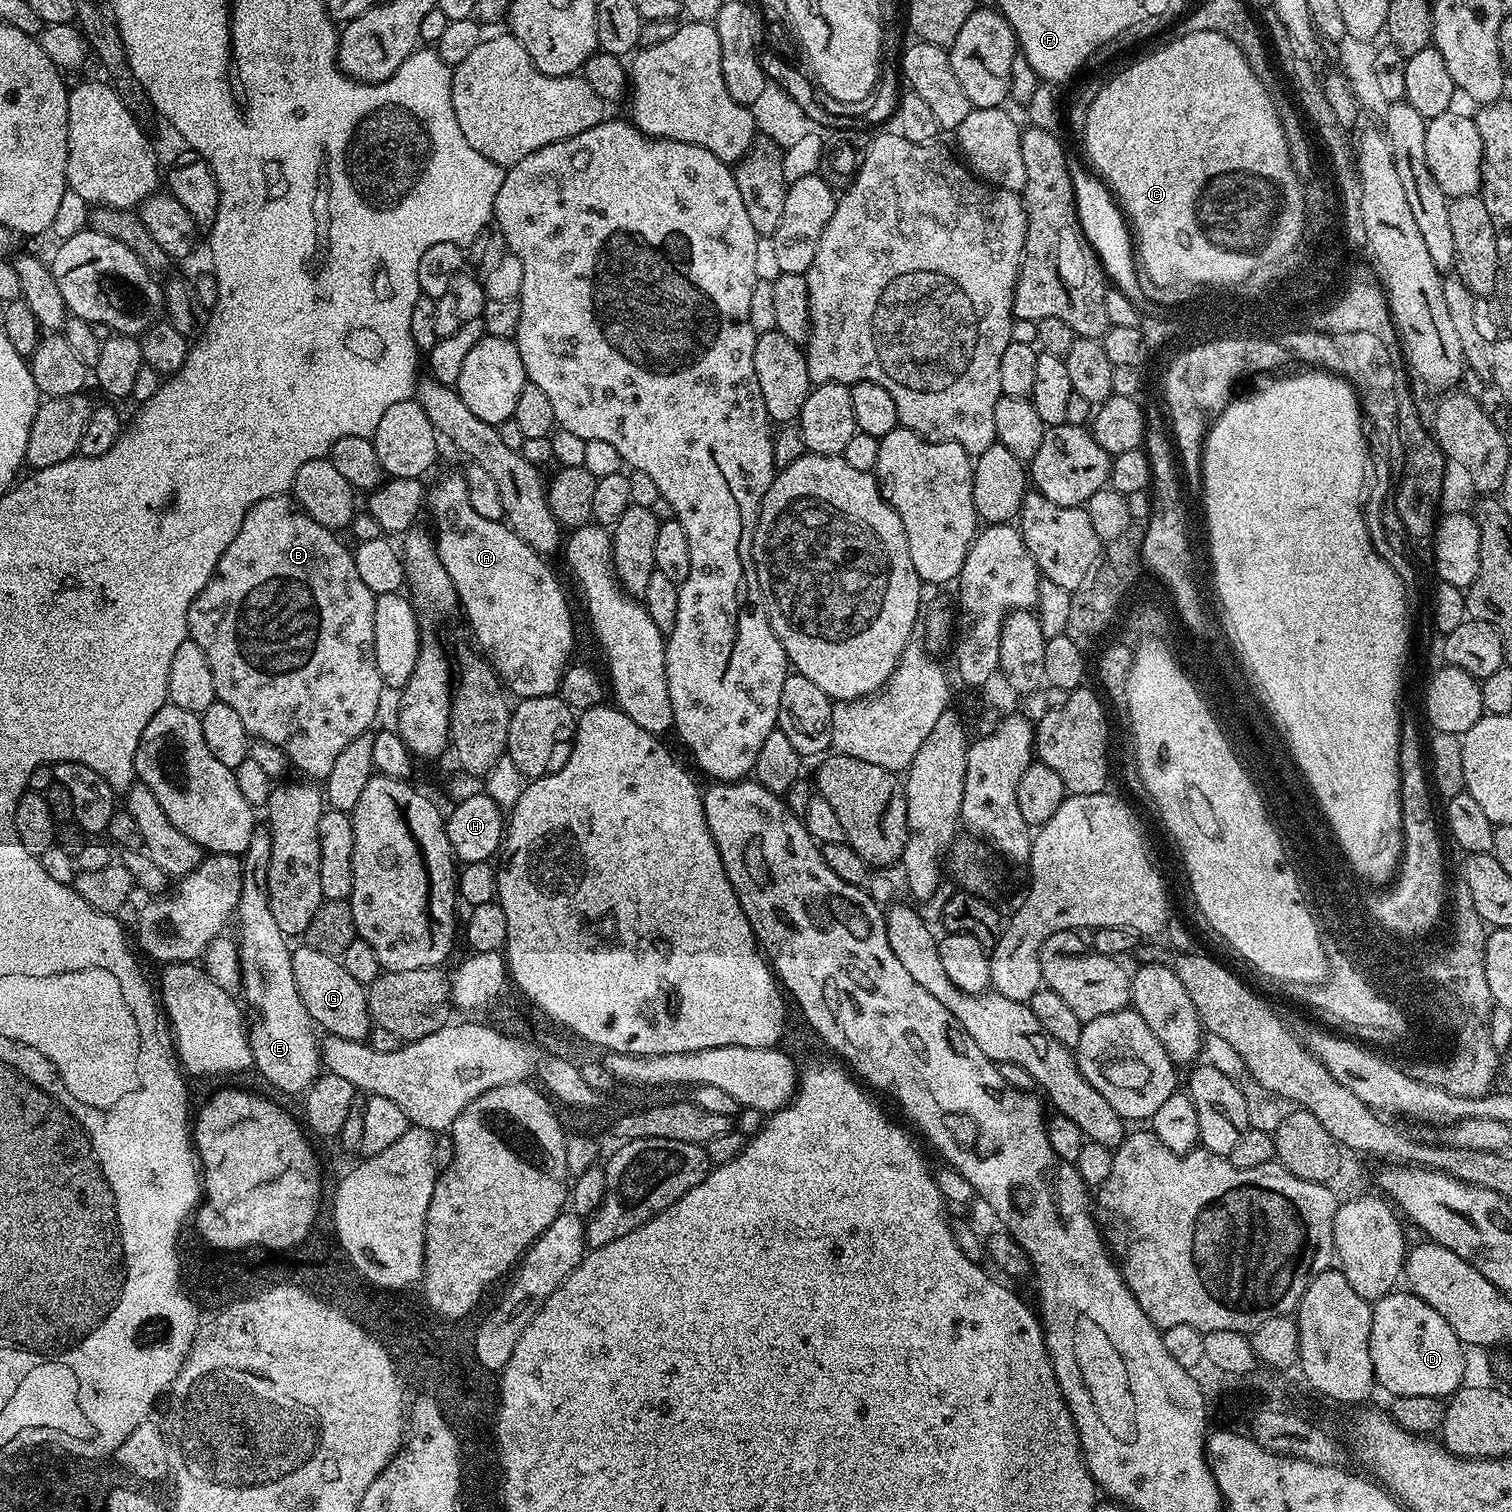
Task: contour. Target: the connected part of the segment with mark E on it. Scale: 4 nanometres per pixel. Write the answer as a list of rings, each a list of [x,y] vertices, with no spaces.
[[[258,826],[252,831],[250,846],[242,853],[242,890],[236,903],[235,923],[240,923],[238,945],[241,958],[242,995],[256,1011],[260,1024],[251,1025],[248,1044],[252,1047],[255,1071],[265,1076],[267,1083],[287,1086],[293,1094],[303,1094],[322,1075],[321,1041],[316,1040],[314,1027],[306,1006],[294,986],[292,948],[289,937],[278,930],[274,914],[270,914],[270,850],[269,829]]]

